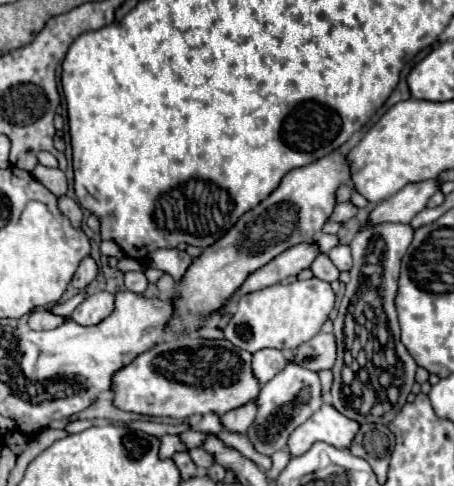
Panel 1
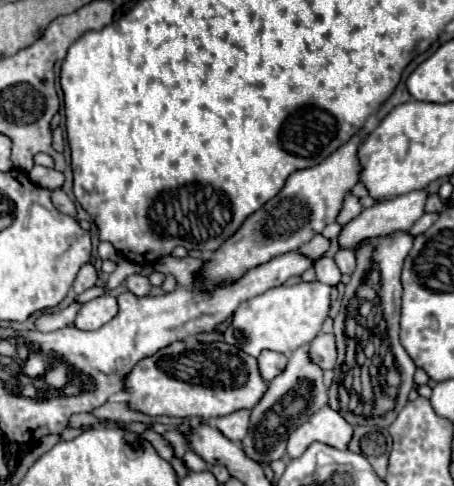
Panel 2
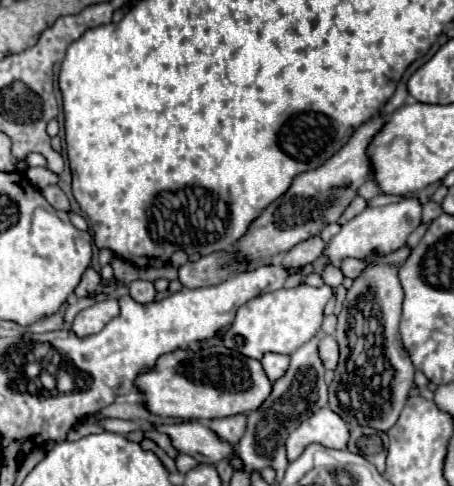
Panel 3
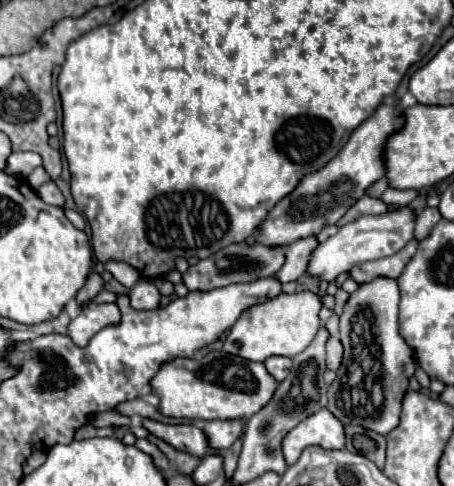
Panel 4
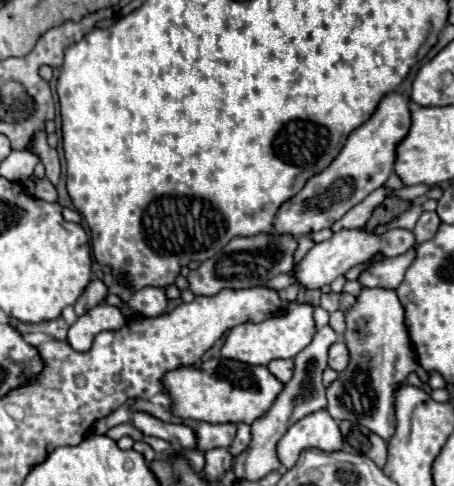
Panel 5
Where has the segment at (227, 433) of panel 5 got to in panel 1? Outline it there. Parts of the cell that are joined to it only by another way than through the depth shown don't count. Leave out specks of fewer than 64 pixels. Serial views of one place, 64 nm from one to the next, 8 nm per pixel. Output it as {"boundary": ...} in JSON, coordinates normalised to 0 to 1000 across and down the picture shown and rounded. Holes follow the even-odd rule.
{"boundary":[[[551,823],[546,831],[537,831],[529,840],[515,840],[511,848],[498,848],[489,856],[498,885],[507,885],[507,889],[533,889],[533,893],[551,881],[559,860],[564,860],[564,823]]]}

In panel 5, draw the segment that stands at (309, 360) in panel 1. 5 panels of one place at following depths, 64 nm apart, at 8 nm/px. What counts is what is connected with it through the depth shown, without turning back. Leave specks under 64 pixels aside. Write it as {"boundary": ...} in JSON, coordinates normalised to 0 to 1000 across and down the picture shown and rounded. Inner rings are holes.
{"boundary":[[[740,700],[722,720],[722,753],[740,765],[753,765],[767,753],[767,720],[753,700]]]}

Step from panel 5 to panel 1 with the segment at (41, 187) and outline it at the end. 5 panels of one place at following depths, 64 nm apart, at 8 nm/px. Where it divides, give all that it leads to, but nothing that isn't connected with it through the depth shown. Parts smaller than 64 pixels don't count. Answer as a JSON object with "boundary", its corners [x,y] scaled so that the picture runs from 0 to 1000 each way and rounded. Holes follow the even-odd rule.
{"boundary":[[[150,403],[132,407],[128,412],[128,428],[132,428],[132,436],[141,444],[150,444],[150,453],[159,457],[163,469],[181,469],[181,432],[176,432],[176,424],[159,407],[150,407]]]}

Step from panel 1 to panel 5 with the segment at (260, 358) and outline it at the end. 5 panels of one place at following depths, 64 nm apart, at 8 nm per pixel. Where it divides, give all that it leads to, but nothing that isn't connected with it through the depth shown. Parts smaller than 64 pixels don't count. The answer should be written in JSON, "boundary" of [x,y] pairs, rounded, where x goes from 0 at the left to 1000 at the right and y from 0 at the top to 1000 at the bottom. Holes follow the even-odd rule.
{"boundary":[[[599,741],[599,749],[590,749],[590,761],[595,761],[617,786],[634,786],[634,782],[643,778],[648,745],[643,745],[643,741]]]}

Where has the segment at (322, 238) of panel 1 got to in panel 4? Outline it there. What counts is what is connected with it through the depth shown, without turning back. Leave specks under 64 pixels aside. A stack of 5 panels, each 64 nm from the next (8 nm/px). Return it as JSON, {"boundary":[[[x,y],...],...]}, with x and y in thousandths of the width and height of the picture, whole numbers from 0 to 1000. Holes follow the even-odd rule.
{"boundary":[[[692,486],[683,490],[665,490],[665,494],[652,494],[648,502],[639,502],[626,519],[626,547],[617,551],[612,560],[612,576],[617,580],[643,580],[643,576],[656,576],[674,551],[678,551],[678,527],[687,523],[687,510],[696,510],[696,502],[705,502]]]}

